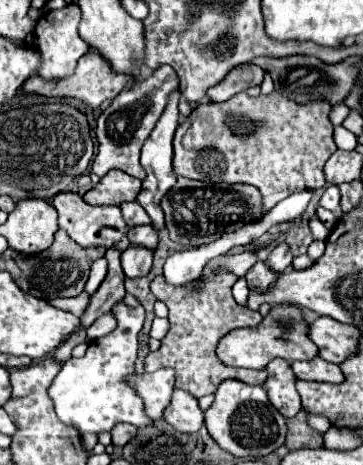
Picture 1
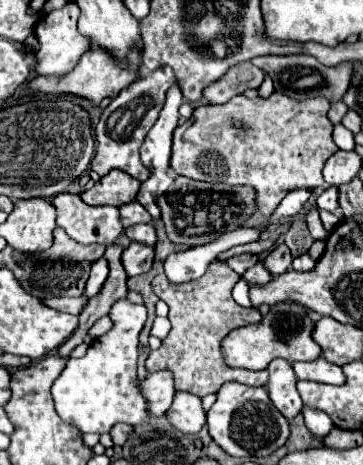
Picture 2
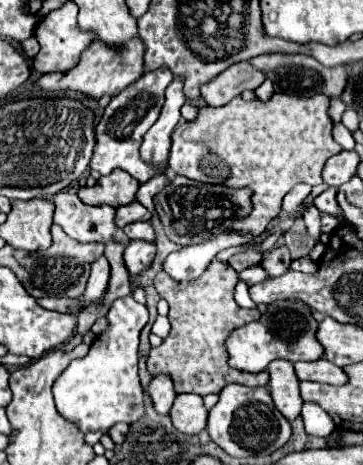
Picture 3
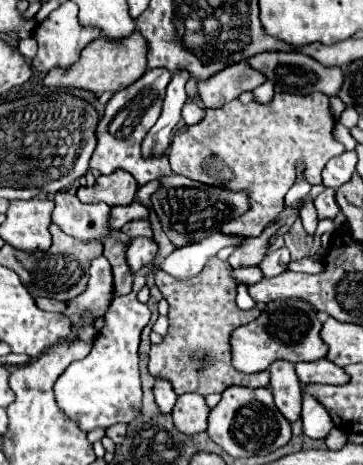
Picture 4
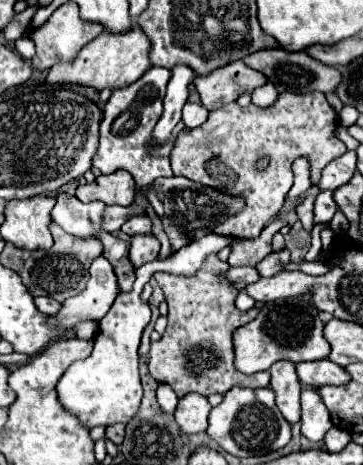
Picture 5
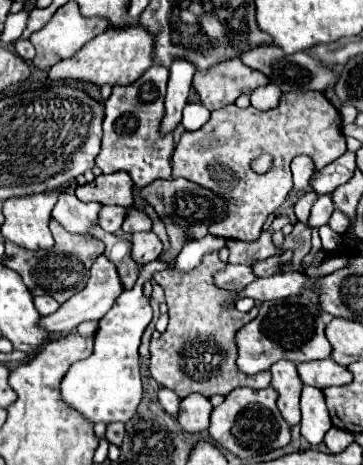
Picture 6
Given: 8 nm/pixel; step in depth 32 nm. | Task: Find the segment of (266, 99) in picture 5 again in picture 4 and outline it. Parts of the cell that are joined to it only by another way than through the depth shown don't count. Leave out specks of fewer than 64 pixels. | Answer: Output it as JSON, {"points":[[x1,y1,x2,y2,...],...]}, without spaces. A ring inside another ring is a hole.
{"points":[[266,80,262,86,258,86,258,88,254,90,254,100,260,102,260,104,270,102,272,96,274,96,274,88,272,88,272,82,270,82,270,80]]}

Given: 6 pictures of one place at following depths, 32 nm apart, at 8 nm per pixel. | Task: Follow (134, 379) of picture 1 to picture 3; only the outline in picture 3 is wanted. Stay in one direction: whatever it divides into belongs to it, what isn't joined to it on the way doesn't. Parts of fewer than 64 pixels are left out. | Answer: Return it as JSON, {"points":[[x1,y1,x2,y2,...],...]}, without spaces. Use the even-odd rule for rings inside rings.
{"points":[[168,374,152,376,146,392,148,392,148,396,152,400,152,406,158,414,168,414,170,412,170,406,176,398,176,392,174,392,174,384,168,378]]}

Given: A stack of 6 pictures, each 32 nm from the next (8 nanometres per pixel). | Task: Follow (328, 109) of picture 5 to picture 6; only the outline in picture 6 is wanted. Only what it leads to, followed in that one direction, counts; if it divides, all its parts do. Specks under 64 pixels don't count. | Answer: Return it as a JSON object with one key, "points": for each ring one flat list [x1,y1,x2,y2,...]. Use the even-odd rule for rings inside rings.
{"points":[[286,92,282,94,280,102,272,110,258,110,254,106,238,108,236,104,228,104,220,110,214,110,210,114,210,120,200,130,186,130,182,132,174,152,172,152,172,178,186,178,190,182,196,182,218,196,224,196,232,200,232,212,220,222,210,226,210,234,220,238,234,238,234,240,246,240,252,242,260,236,262,226,270,214,274,214,282,202,286,200,290,188,292,188,292,172,290,162,298,154,306,154,314,160,314,172,322,170,326,164,336,160,346,152,346,142,340,136,340,114,338,110,326,100,322,92],[260,154,270,154,274,158,274,166,264,172,256,174,252,172,252,160]]}

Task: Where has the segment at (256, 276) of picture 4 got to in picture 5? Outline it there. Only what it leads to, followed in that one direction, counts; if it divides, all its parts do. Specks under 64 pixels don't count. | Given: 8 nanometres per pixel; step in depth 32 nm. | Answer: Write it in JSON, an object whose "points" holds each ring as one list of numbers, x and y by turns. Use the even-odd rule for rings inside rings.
{"points":[[236,266,236,268,228,270,228,280,232,280,232,284,240,290,240,288,252,284,252,282,258,282,260,274,252,266]]}

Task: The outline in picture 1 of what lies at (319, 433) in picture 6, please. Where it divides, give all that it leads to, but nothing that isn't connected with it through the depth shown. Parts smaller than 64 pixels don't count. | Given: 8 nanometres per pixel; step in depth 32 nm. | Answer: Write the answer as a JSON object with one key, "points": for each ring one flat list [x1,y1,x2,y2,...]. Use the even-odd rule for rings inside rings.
{"points":[[308,414,308,424,314,428,314,430,318,430,320,434,324,434,332,424,328,422,328,418,324,418,324,416,316,416,316,414]]}

